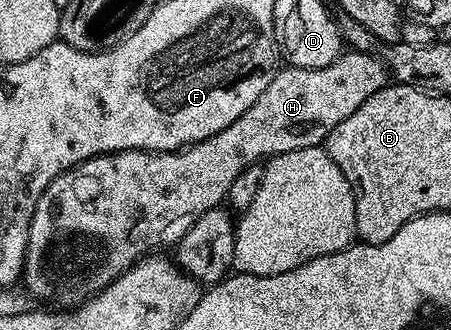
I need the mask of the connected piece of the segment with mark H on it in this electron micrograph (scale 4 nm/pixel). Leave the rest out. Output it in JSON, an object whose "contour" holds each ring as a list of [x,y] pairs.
{"contour":[[[344,50],[341,51],[340,57],[330,66],[322,66],[321,68],[281,67],[276,75],[272,77],[270,86],[266,86],[266,90],[262,90],[262,95],[259,96],[258,102],[254,102],[254,106],[250,106],[250,110],[246,110],[246,114],[242,114],[242,118],[230,122],[230,126],[226,126],[226,130],[218,130],[218,134],[214,134],[205,140],[200,140],[197,144],[190,144],[186,148],[178,148],[175,152],[139,152],[138,150],[107,152],[104,156],[95,156],[89,160],[83,160],[81,164],[75,164],[70,170],[58,174],[58,178],[54,178],[54,182],[50,182],[50,186],[46,186],[42,198],[38,198],[38,206],[34,210],[32,221],[30,222],[30,230],[28,231],[28,245],[24,255],[22,284],[28,287],[28,292],[34,299],[45,300],[48,303],[45,305],[55,306],[60,310],[75,308],[77,304],[84,303],[89,296],[94,296],[106,286],[110,286],[110,282],[114,282],[114,278],[121,276],[136,261],[144,259],[149,250],[164,250],[167,244],[169,246],[179,244],[180,239],[186,234],[186,230],[190,230],[190,226],[194,226],[194,222],[198,222],[198,218],[202,218],[202,214],[206,214],[206,210],[219,208],[225,203],[230,190],[230,182],[234,182],[234,178],[238,178],[238,174],[242,174],[242,170],[251,168],[259,162],[267,161],[271,157],[280,156],[290,150],[302,150],[303,148],[314,148],[323,145],[327,141],[328,135],[334,130],[334,126],[338,126],[338,122],[346,122],[346,118],[350,118],[350,114],[354,114],[354,110],[358,110],[358,106],[362,106],[362,102],[366,102],[366,98],[370,98],[378,90],[388,87],[389,83],[390,73],[388,66],[379,55],[372,52]]]}

